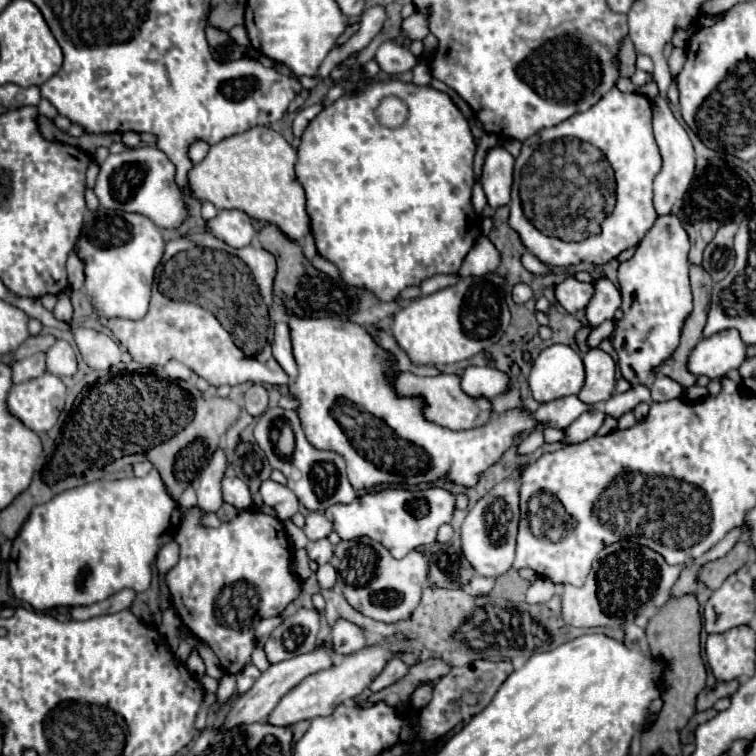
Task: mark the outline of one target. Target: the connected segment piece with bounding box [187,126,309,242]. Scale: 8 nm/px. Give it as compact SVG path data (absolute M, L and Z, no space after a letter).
M255 126L243 134L229 136L209 148L209 160L195 164L189 170L191 196L201 202L211 202L219 210L237 208L259 222L277 224L291 240L301 240L309 232L309 214L305 210L305 190L295 176L297 152L287 140L267 128Z

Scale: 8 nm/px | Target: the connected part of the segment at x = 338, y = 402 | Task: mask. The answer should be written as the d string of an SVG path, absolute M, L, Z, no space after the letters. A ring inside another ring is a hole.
M285 312L285 316L291 328L293 356L299 366L299 376L289 392L293 392L301 402L297 412L301 416L307 440L313 446L333 450L347 460L349 482L357 492L373 490L379 484L393 484L393 486L429 484L441 476L447 476L461 486L473 486L477 482L477 476L487 466L495 464L515 438L523 440L535 426L535 420L523 410L511 410L503 416L493 418L484 425L482 434L479 429L472 429L465 434L435 426L421 416L419 400L397 398L397 394L389 386L389 376L387 376L387 372L395 368L391 356L389 352L385 352L381 346L375 344L373 336L363 326L335 318L301 318L293 316L293 312ZM393 434L405 442L393 442Z

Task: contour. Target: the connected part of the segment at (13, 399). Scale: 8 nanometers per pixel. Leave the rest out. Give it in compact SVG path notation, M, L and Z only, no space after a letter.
M45 372L39 378L13 384L7 396L9 412L15 414L27 428L47 432L55 426L65 406L65 384L59 376Z

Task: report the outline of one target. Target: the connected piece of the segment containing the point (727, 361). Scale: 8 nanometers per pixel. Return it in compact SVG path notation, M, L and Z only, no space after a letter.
M723 330L709 338L703 338L689 354L689 372L695 376L721 378L731 370L737 370L745 360L745 344L737 330Z

